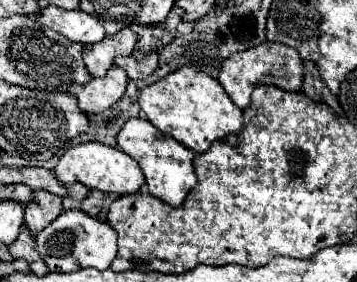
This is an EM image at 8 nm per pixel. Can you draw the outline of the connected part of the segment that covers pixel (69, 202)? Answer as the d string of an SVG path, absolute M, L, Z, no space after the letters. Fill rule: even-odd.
M89 191L87 199L83 199L83 201L73 201L73 199L65 197L63 199L63 209L81 209L81 211L97 217L101 207L103 207L103 201L105 201L105 195L101 191Z

